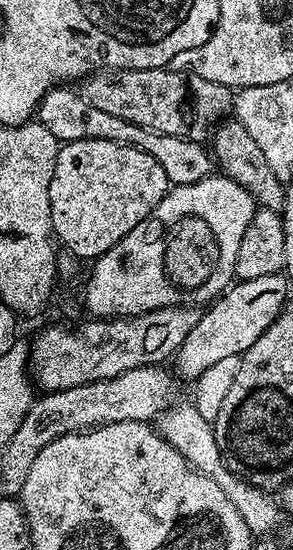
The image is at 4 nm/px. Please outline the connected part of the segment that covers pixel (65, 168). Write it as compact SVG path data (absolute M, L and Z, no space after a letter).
M83 139L65 143L58 153L54 177L50 177L48 190L53 236L59 240L62 247L64 242L65 249L69 251L65 252L69 256L77 260L95 261L102 253L118 245L118 241L122 241L122 237L126 237L126 233L130 233L130 229L134 229L138 221L152 214L158 201L162 201L162 197L169 189L166 169L162 169L162 165L158 165L158 161L154 161L154 157L150 157L150 153L142 149L105 139Z

